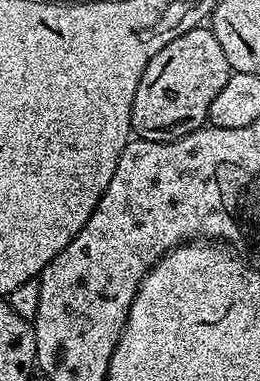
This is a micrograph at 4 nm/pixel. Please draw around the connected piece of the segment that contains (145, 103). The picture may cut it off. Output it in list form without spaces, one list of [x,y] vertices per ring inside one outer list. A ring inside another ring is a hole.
[[[202,24],[191,32],[183,32],[183,36],[171,40],[171,44],[167,44],[167,48],[160,50],[147,64],[131,104],[132,133],[152,142],[173,142],[202,129],[209,121],[211,100],[219,96],[230,73],[223,47],[219,40],[215,40],[208,25]]]

